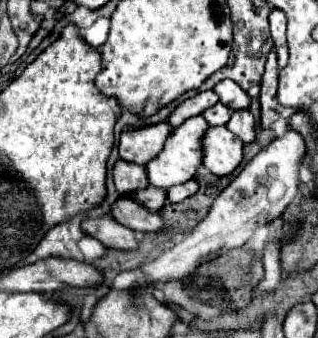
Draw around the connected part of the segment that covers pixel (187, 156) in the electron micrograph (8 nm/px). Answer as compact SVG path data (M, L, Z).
M198 115L198 117L186 119L186 123L182 123L180 127L174 129L174 133L168 137L168 141L164 145L164 151L146 165L150 185L154 185L158 189L170 189L174 185L182 185L182 183L194 179L196 169L202 165L202 135L206 135L206 127L210 127L210 125L206 123L206 119L202 119Z

